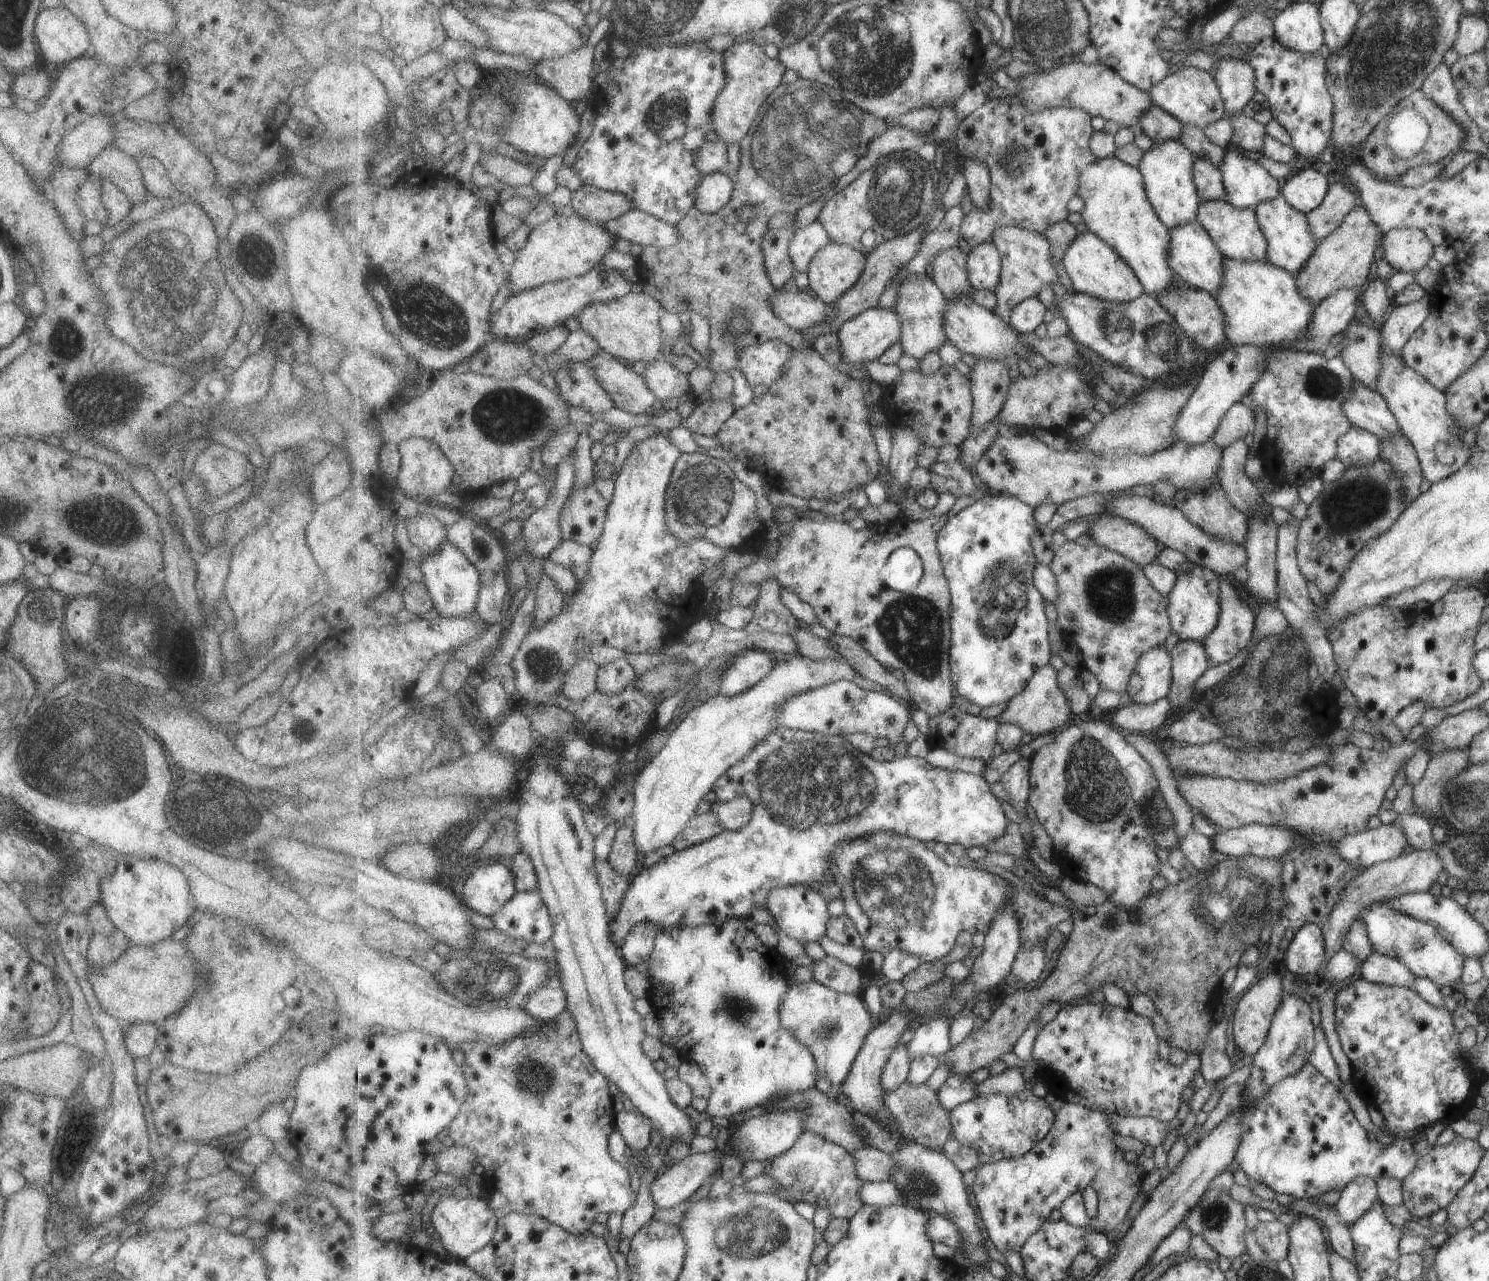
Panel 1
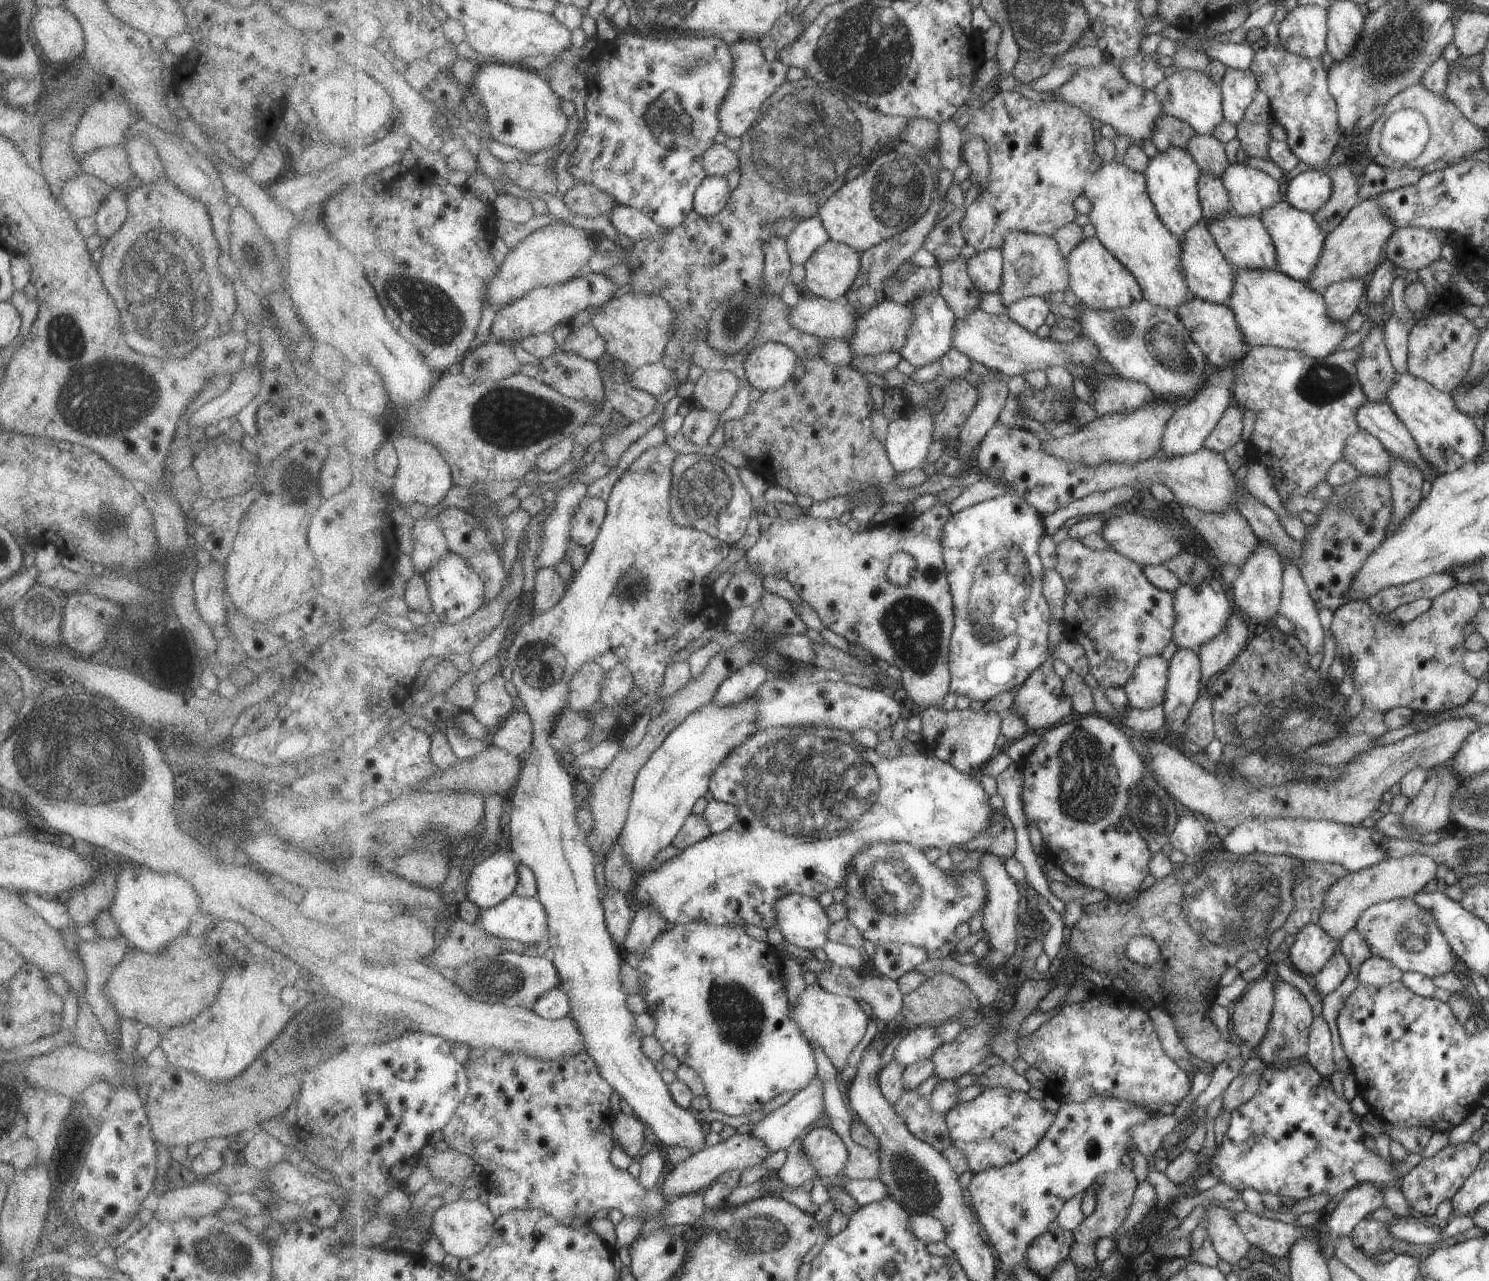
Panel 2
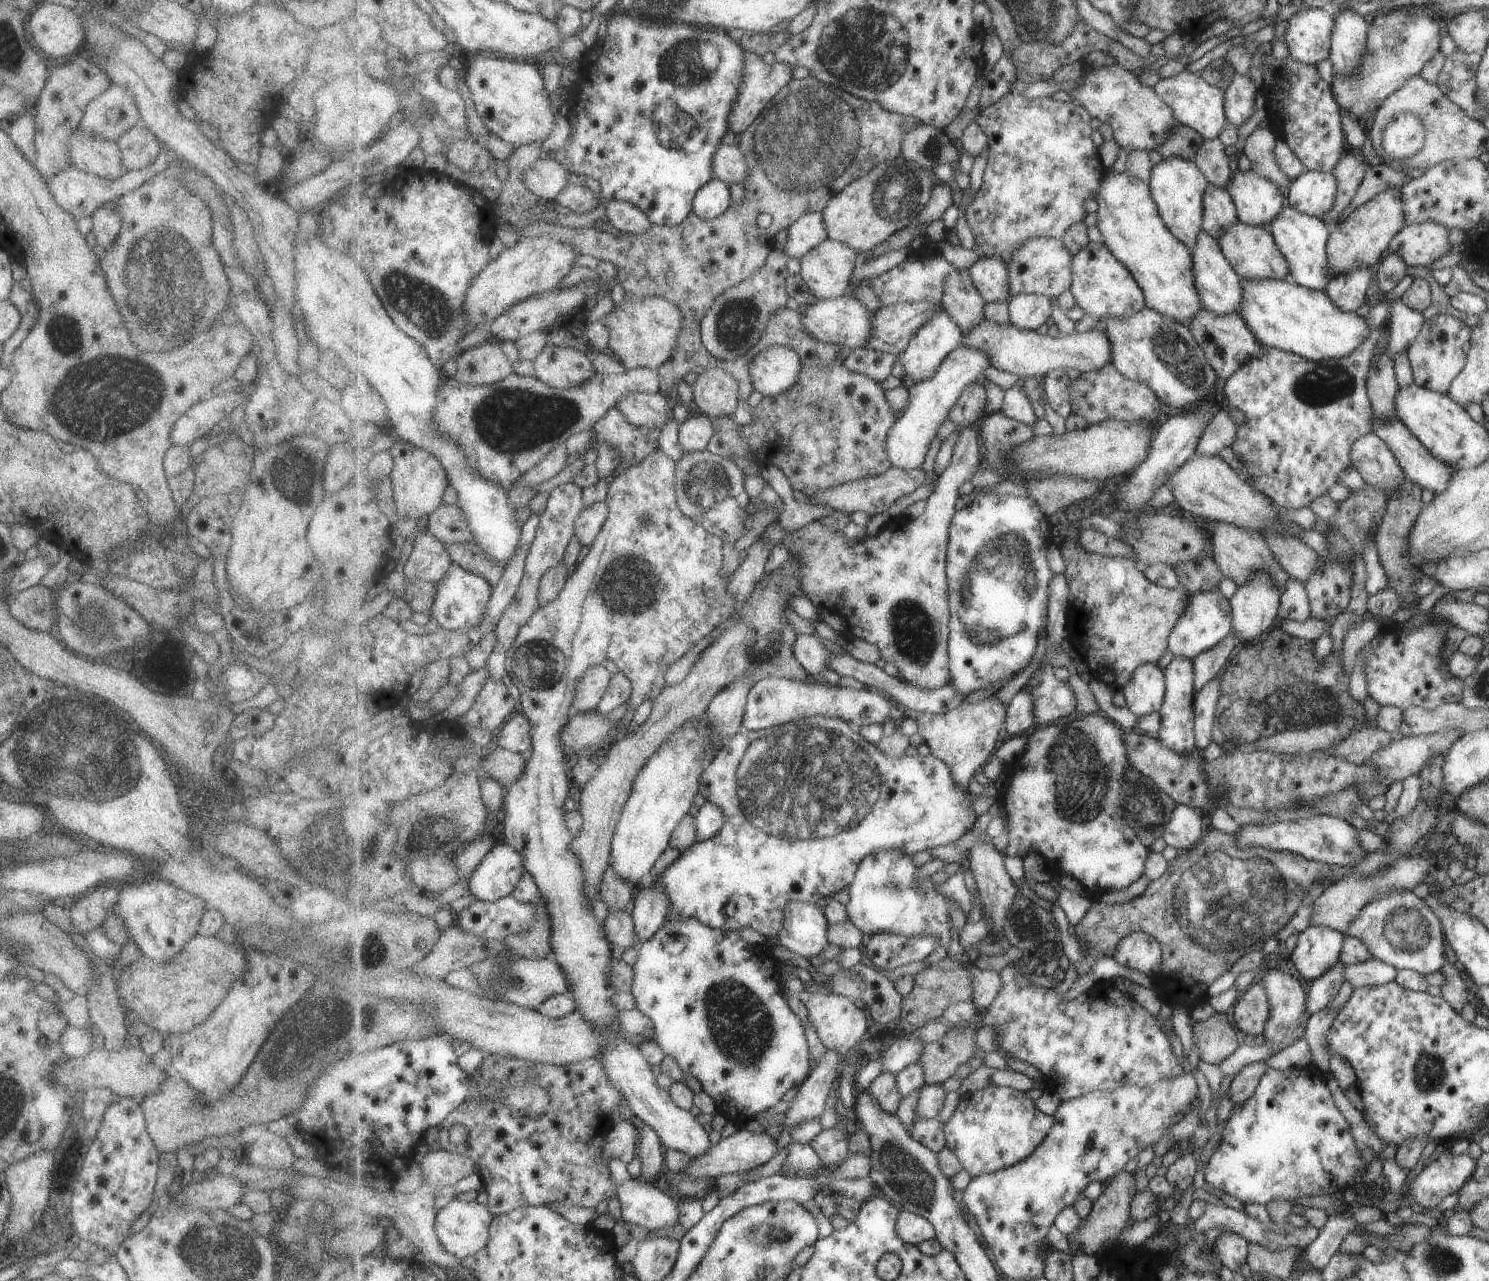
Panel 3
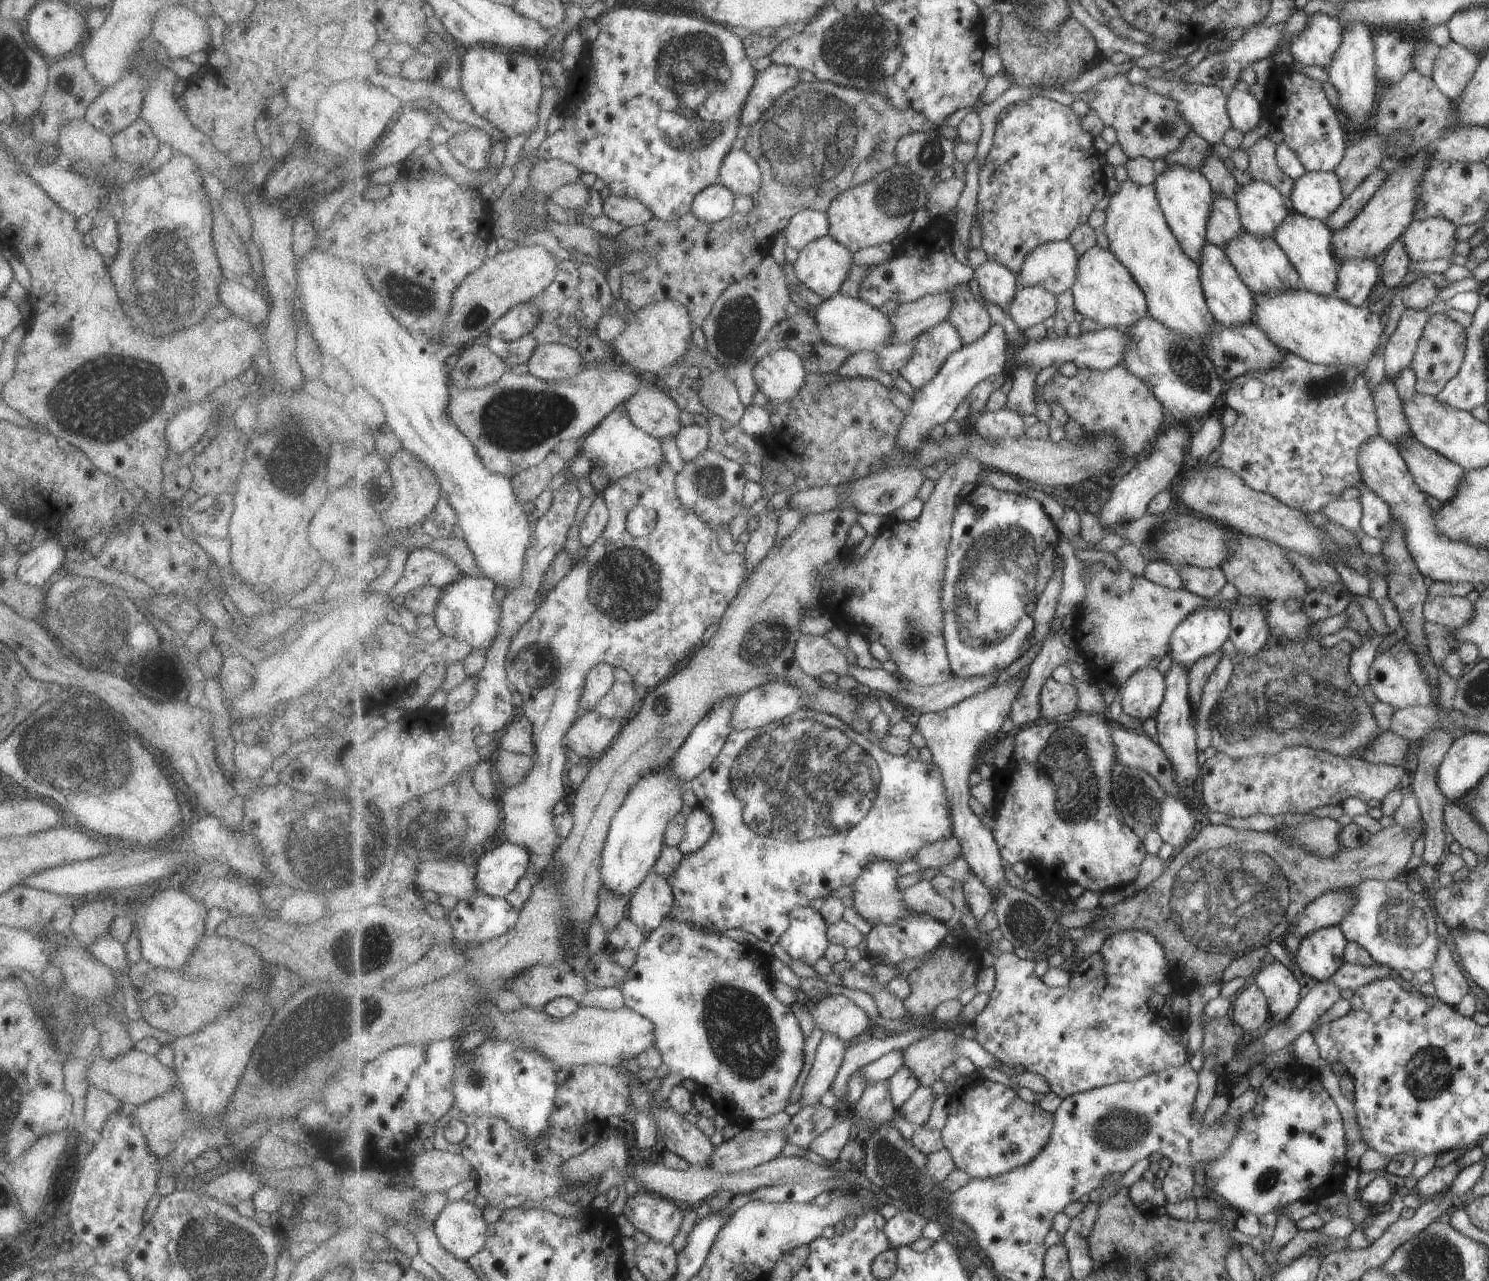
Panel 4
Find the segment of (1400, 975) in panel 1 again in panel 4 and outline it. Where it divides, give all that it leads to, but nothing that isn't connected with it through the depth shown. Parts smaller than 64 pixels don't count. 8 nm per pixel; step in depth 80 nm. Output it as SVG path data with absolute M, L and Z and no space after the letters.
M1343 962L1340 970L1324 981L1332 981L1341 991L1346 990L1346 988L1355 991L1372 981L1386 977L1389 977L1389 970L1385 965L1378 965L1375 962L1370 966L1360 966Z

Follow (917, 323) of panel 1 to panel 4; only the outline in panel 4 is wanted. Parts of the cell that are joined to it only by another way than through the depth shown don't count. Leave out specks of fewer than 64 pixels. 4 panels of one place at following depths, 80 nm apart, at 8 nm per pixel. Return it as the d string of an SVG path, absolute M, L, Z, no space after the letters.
M949 319L943 320L917 338L915 353L900 372L915 389L922 388L965 345L956 325Z

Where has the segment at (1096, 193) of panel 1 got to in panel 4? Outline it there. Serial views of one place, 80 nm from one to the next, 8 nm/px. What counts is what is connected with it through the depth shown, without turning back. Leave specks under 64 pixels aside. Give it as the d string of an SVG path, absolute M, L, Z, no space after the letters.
M1131 178L1119 182L1119 189L1111 196L1110 206L1106 210L1107 219L1103 230L1110 240L1110 248L1120 257L1120 260L1134 273L1149 298L1150 313L1169 329L1189 336L1201 344L1201 340L1209 335L1216 326L1216 318L1210 312L1204 288L1201 284L1201 268L1189 257L1177 237L1173 235L1168 221L1165 219L1156 184L1141 185Z

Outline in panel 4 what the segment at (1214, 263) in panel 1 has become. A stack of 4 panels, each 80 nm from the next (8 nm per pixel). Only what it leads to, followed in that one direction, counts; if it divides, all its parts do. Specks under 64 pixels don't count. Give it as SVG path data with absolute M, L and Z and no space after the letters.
M1207 240L1199 266L1201 268L1201 284L1214 318L1225 327L1235 327L1236 325L1241 327L1244 323L1252 323L1256 318L1254 292L1241 279L1237 267L1229 259L1225 249Z

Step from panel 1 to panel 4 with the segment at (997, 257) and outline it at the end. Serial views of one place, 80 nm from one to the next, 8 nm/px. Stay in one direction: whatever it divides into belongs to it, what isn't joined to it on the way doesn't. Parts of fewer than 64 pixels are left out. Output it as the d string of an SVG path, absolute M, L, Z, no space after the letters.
M992 259L978 266L976 272L976 280L982 296L1009 310L1020 290L1018 274L1001 262Z

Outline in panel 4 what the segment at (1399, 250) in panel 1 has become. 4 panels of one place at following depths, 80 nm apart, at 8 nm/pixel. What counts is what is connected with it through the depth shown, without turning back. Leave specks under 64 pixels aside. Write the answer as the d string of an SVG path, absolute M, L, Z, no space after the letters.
M1430 217L1410 223L1399 238L1412 262L1448 258L1460 250L1454 236L1456 228L1447 218Z

